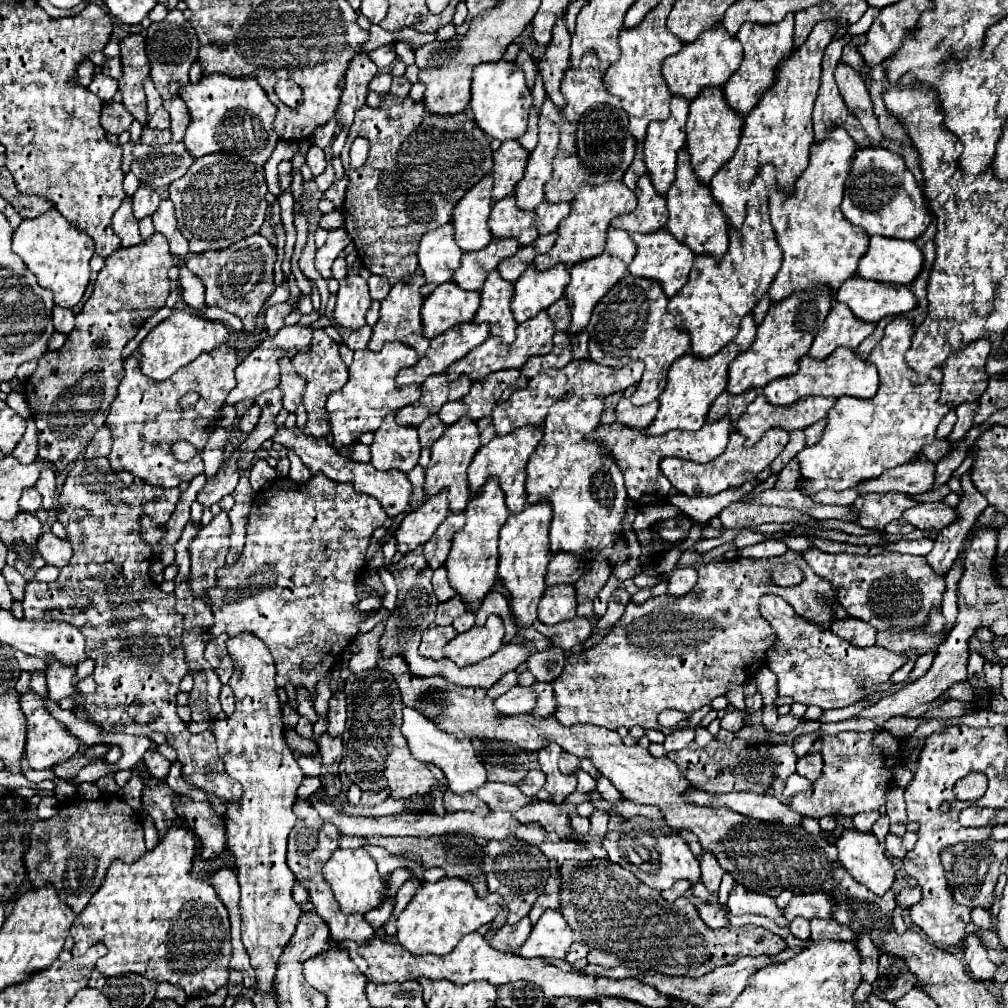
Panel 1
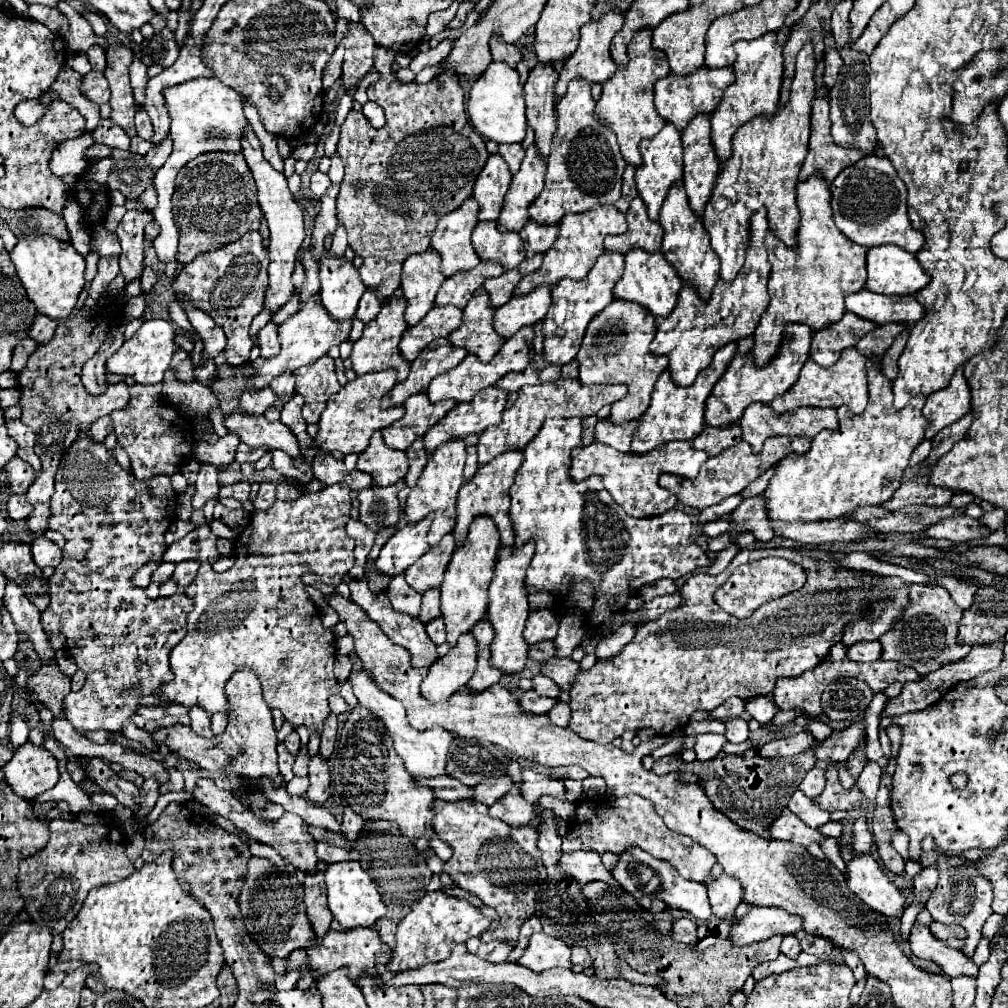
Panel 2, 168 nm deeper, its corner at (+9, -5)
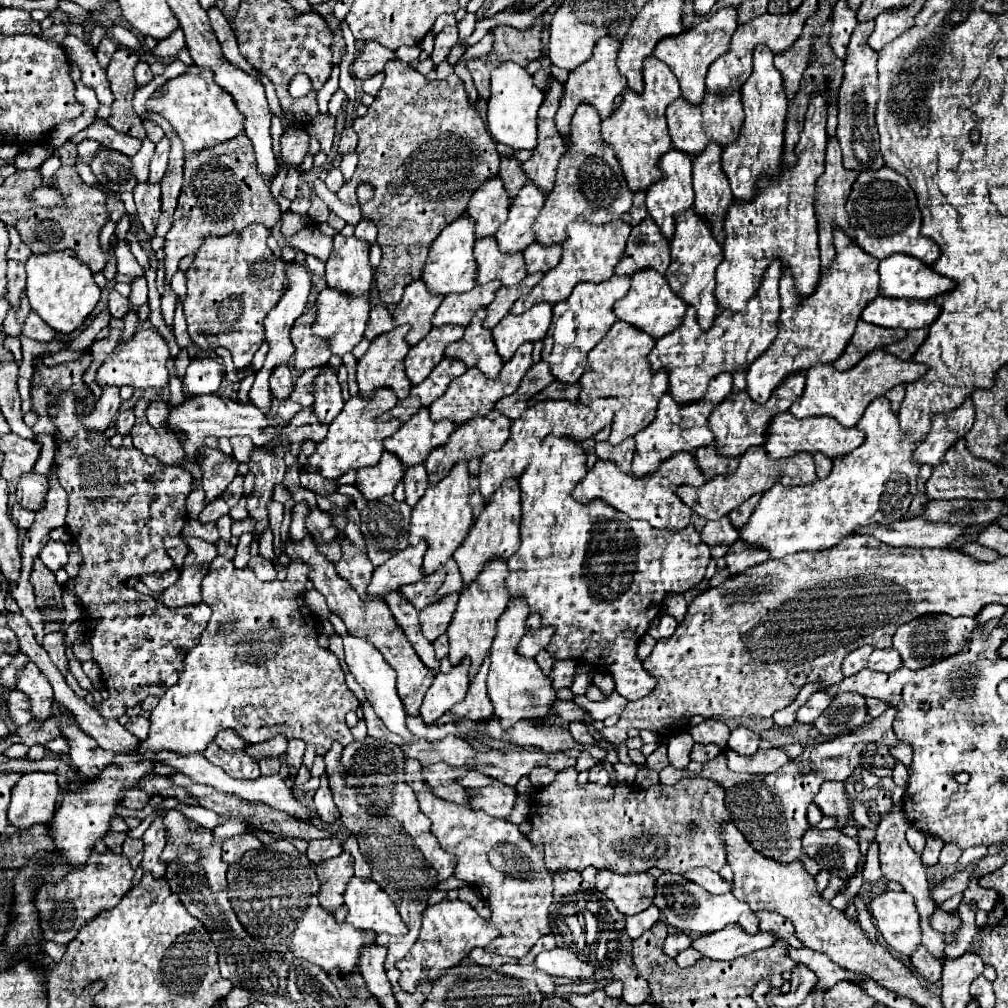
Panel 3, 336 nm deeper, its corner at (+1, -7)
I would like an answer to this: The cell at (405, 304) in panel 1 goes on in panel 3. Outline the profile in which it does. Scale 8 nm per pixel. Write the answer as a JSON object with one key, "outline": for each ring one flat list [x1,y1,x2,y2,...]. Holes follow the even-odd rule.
{"outline":[[399,325,391,329,391,333,383,333,383,337,375,337,375,341,371,341,367,353,357,363,357,383,361,395,371,395,371,391,377,387,391,387,399,399,407,397,407,393,411,391,411,381,403,369,403,359,409,351,405,337,407,337,407,325]]}

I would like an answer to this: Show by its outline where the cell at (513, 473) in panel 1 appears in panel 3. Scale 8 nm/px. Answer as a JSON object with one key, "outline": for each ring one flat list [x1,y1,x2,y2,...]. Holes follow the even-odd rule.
{"outline":[[509,477,503,481,503,485,489,497,483,511,475,519,473,527,469,529,469,535,463,539,459,549,455,551,453,559,459,565,459,571,463,575,463,583,469,585,477,573,483,569,483,563,495,557,509,559,521,545,519,541,519,521,521,521,521,503,519,503,519,479]]}

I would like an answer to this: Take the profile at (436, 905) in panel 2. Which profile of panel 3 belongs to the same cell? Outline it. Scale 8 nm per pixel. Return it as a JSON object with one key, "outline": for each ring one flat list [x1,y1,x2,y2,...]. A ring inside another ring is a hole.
{"outline":[[443,899,441,903,429,905,423,913,423,925,421,925,419,939,415,941,407,957,397,963,397,969,401,971,399,985,405,991,411,991,419,981,437,979,439,975,443,975,441,973,443,969,459,965,459,961,467,957,471,949,487,947,489,941,497,937,497,933,499,931,493,925,489,925,487,919,479,917,479,913,465,901]]}

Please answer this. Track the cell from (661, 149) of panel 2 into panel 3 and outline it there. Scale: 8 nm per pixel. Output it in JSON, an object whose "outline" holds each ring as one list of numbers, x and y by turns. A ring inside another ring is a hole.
{"outline":[[675,147,663,153,659,159,659,169,663,171,663,179,655,181,647,189,647,211,653,221,659,225,661,233,671,239,675,231,675,215,689,209,693,205,693,187,691,187,691,157,687,153,679,153]]}

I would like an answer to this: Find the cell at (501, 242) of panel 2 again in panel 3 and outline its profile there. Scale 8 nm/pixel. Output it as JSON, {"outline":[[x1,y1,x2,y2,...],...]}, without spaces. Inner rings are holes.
{"outline":[[481,237,475,241,475,259,479,267,477,283,501,279,503,285,517,285,527,277,523,253,503,253,495,237]]}

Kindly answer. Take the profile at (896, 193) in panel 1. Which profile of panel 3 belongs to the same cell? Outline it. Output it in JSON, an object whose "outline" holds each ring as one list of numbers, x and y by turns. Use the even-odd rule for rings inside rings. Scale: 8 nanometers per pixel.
{"outline":[[891,167,859,173,845,209,849,213,851,227,855,229,857,245,865,249,869,255,877,259,885,259,893,253,907,253,919,257,927,265,937,261,939,245,935,245,935,241,919,233,921,213,917,207,915,191,909,187,907,179,895,173]]}

